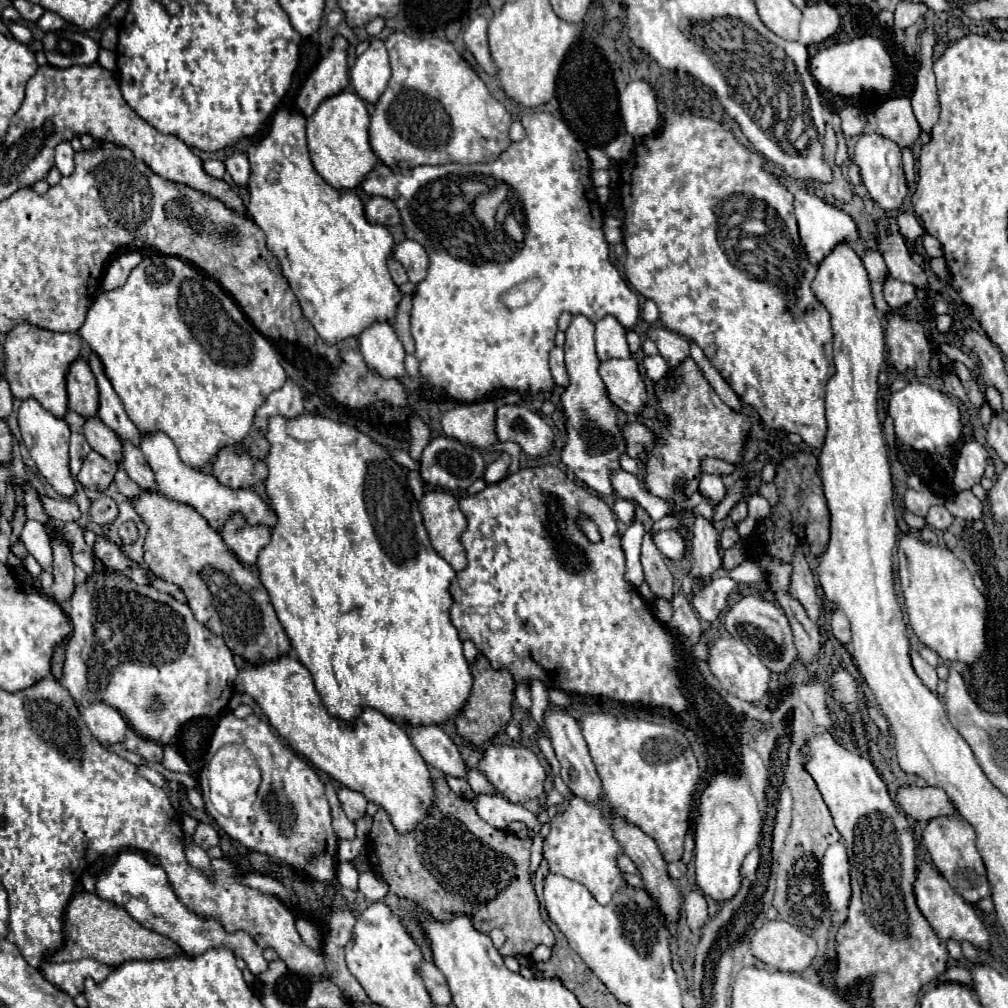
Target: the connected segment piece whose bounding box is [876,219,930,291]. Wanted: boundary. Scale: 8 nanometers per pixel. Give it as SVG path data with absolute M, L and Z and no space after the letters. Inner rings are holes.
M882 219L880 223L876 223L876 231L878 231L878 247L884 255L890 277L904 281L904 283L912 283L916 289L930 291L926 273L922 267L918 267L910 259L896 221L894 219Z

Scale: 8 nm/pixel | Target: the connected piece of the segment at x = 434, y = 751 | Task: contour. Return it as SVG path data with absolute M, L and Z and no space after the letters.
M406 725L406 733L428 765L436 767L438 771L450 777L462 777L462 779L466 777L468 767L458 747L438 725L428 725L428 727Z

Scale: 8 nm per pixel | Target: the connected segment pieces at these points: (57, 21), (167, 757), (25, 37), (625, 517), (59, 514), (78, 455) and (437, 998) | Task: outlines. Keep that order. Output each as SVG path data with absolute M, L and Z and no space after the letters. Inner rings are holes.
M44 11L44 15L36 21L36 25L38 25L42 31L56 31L56 29L64 27L66 21L64 21L60 15L52 13L52 11Z
M173 746L164 747L161 764L164 769L174 771L174 773L192 773L190 767L186 765L186 761Z
M10 23L8 29L10 29L10 33L12 33L20 43L30 43L30 41L32 41L32 33L30 33L28 27L24 27L24 25L20 25L20 23Z
M616 499L616 505L614 505L614 513L618 517L618 521L622 521L624 525L630 525L634 521L634 503L628 501L628 499Z
M40 495L40 503L42 503L46 515L52 517L52 519L58 519L58 521L74 521L74 519L80 517L80 511L78 511L76 503L70 501L70 499L56 501L56 499L48 497L48 495Z
M72 433L72 437L70 437L70 471L72 471L72 475L78 475L78 471L82 467L82 461L90 453L90 449L92 447L84 439L84 435Z
M422 961L420 971L424 975L424 983L426 983L426 989L434 1001L434 1005L450 1005L452 995L448 991L448 983L446 983L444 975L440 973L440 969L432 961Z

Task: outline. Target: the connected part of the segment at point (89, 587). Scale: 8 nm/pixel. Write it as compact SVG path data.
M116 571L92 573L84 583L76 585L76 591L72 595L72 601L70 601L70 623L72 623L74 631L72 631L70 639L66 641L66 663L64 663L64 677L62 677L60 685L70 691L70 695L74 697L76 703L82 703L82 705L108 703L110 707L118 709L120 713L124 713L122 717L130 723L130 727L146 739L152 739L152 741L162 743L162 745L170 745L174 741L178 729L186 721L196 719L196 717L208 717L208 715L216 717L228 705L228 701L234 693L234 681L236 681L236 675L238 675L238 667L234 663L234 657L232 657L230 649L224 645L222 637L214 635L210 629L206 629L202 623L198 623L188 605L178 603L174 597L170 597L166 593L160 593L150 585L136 585L134 581L122 577Z

